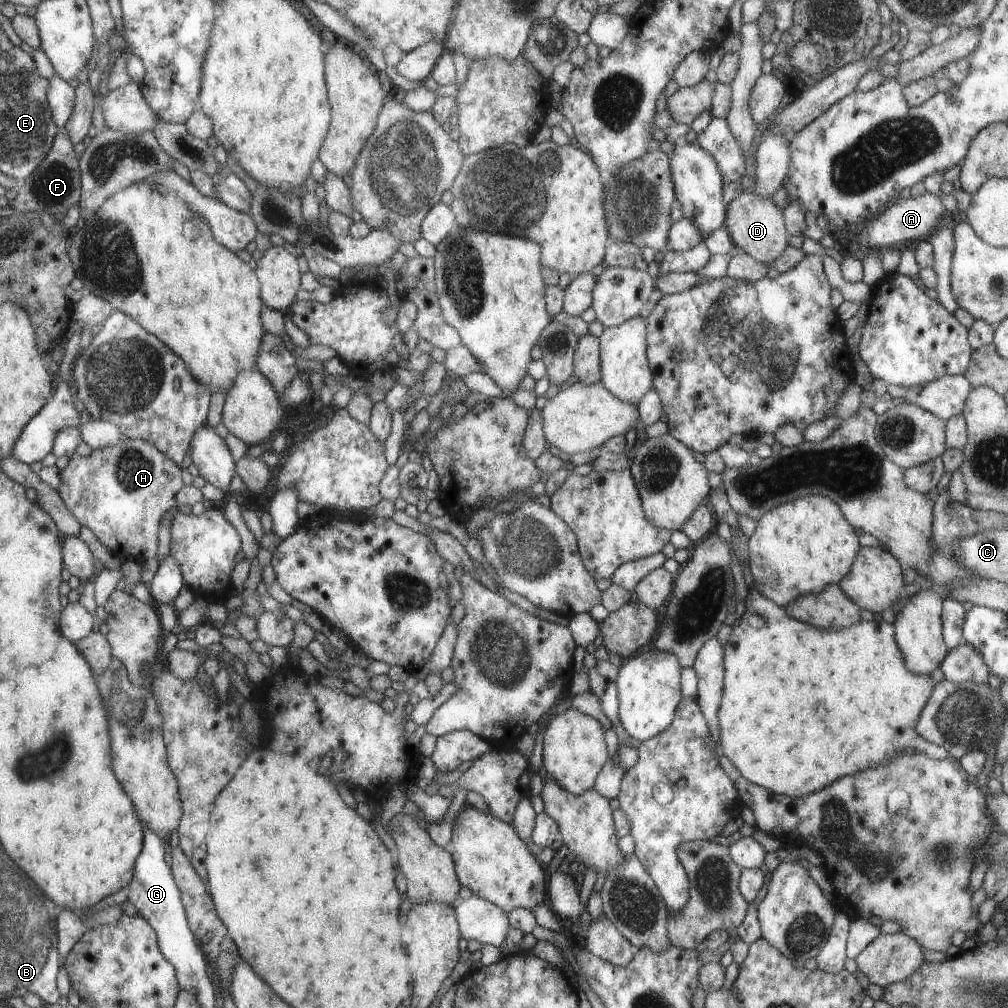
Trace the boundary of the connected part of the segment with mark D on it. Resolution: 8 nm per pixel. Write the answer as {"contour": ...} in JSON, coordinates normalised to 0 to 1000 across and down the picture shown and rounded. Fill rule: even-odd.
{"contour":[[[745,188],[733,191],[725,200],[720,201],[718,223],[725,235],[727,244],[731,244],[751,260],[767,260],[779,248],[779,222],[775,210],[765,202],[765,196],[758,197]]]}

